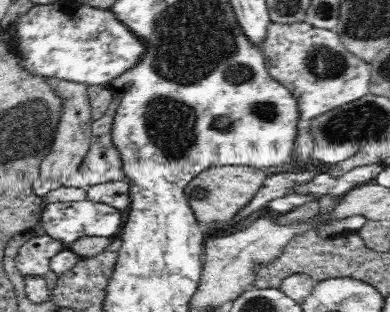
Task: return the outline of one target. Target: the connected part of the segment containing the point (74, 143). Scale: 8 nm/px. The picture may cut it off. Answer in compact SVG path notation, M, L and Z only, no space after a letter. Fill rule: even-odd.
M47 79L51 88L62 98L61 120L57 125L53 144L50 151L43 157L38 168L39 177L43 180L47 178L56 178L59 181L67 180L68 176L75 173L85 154L90 147L91 125L94 122L91 114L91 105L89 104L89 95L87 95L87 83L71 82L63 79Z

